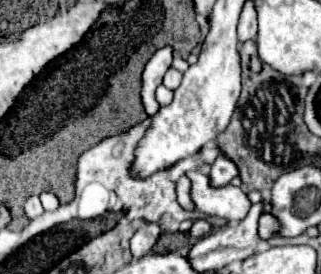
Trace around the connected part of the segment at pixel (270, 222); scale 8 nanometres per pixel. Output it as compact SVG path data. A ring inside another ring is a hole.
M270 198L264 200L264 208L262 208L262 216L260 216L260 222L258 222L258 232L264 240L272 238L272 236L278 236L280 232L280 220L272 214L272 204L270 204Z

